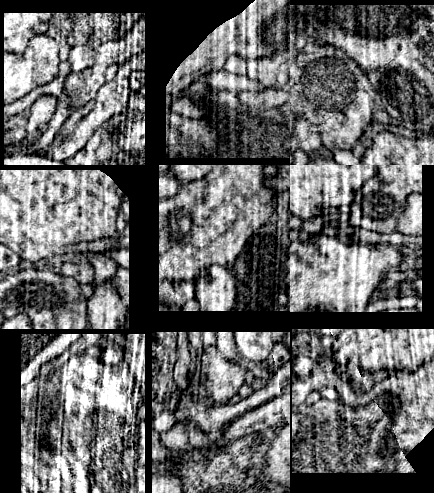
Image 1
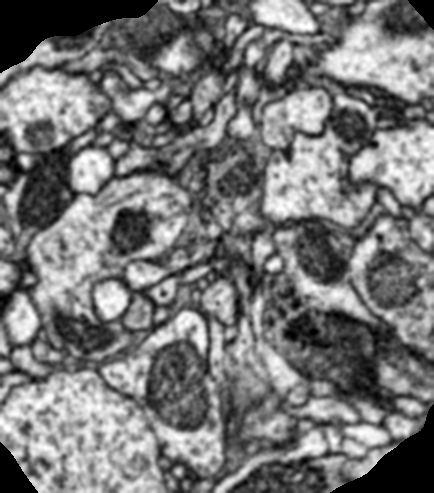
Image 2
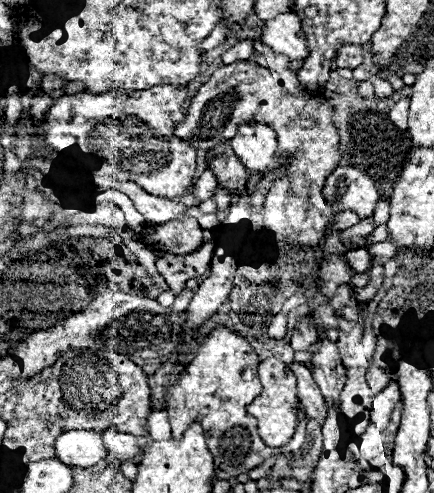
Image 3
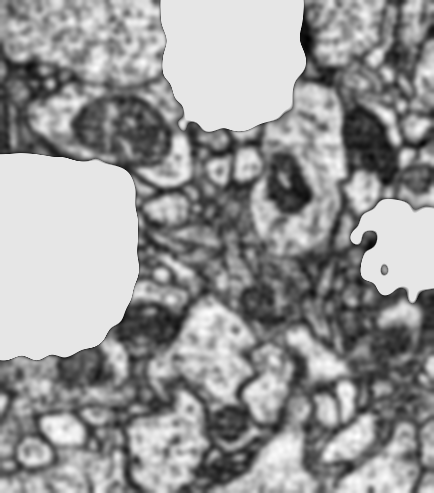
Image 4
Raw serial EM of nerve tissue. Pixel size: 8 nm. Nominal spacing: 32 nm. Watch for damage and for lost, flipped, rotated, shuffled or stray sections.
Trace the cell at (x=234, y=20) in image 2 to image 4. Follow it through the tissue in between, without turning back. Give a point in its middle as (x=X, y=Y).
(x=380, y=387)

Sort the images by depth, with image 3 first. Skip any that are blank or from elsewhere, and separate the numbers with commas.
3, 1, 2, 4

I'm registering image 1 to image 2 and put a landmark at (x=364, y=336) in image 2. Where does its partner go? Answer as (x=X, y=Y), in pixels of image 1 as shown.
(x=350, y=25)

